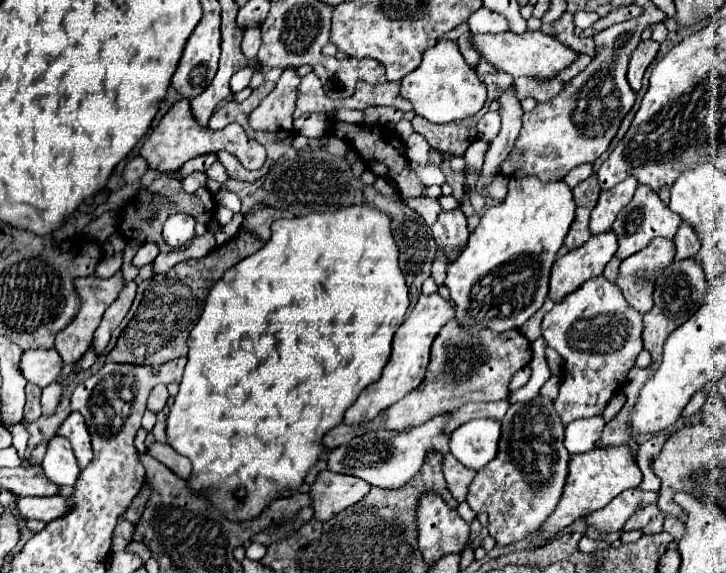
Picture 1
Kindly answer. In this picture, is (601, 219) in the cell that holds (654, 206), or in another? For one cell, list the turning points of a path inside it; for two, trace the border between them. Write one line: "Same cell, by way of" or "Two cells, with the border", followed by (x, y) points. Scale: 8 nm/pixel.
Two cells, with the border (612, 228), (618, 213), (632, 200), (639, 184)

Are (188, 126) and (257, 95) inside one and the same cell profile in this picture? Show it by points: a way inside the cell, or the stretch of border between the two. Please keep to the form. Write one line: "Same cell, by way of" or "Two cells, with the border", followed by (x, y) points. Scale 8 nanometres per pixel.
Two cells, with the border (208, 126), (215, 131), (220, 131), (220, 129), (224, 129), (230, 123), (239, 123), (246, 131)

